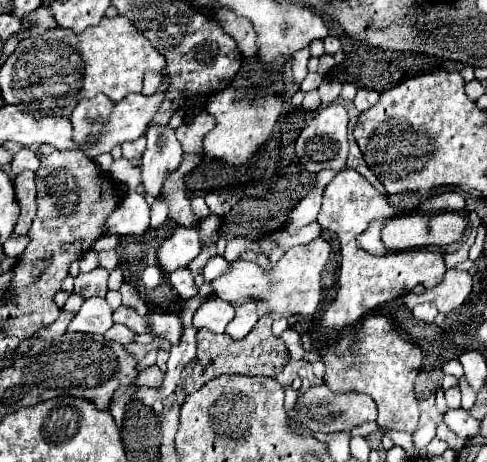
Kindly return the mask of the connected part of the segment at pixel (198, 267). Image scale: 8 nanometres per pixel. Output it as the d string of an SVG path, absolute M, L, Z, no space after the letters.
M208 246L208 248L204 248L204 250L202 250L202 252L188 264L188 268L192 270L192 274L196 276L196 286L202 286L202 284L204 284L202 268L204 268L204 264L206 264L212 256L216 256L216 246Z

